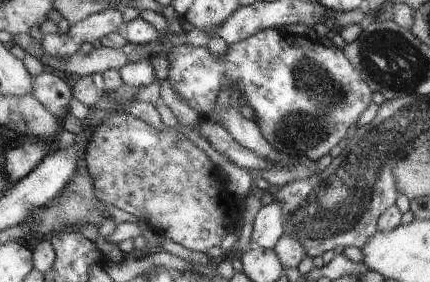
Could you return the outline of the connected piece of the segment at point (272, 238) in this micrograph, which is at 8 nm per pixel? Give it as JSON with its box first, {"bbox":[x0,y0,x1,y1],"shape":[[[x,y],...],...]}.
{"bbox":[251,202,284,249],"shape":[[[271,202],[257,212],[253,220],[251,243],[253,246],[272,249],[284,236],[283,208],[279,202]]]}

